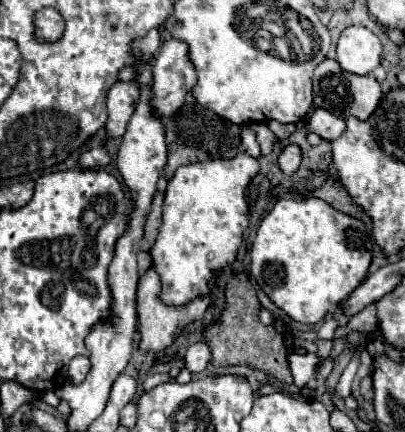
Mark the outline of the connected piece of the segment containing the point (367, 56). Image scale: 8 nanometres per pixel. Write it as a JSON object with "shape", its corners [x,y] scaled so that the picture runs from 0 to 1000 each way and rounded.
{"shape":[[[859,60],[835,93],[830,139],[869,171],[919,171],[943,139],[938,88],[899,60]]]}

